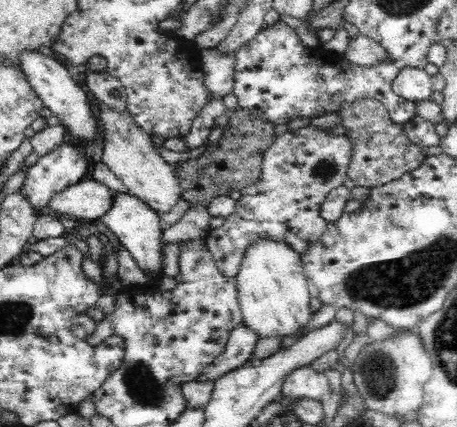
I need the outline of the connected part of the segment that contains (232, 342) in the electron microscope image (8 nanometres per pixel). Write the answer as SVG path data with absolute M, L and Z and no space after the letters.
M237 324L228 337L226 346L222 354L202 370L202 374L196 378L196 381L206 382L207 380L216 380L223 374L246 364L256 348L258 342L258 333L244 325Z

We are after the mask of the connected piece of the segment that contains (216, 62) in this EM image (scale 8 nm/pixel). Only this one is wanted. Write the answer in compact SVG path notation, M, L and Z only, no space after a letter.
M216 48L203 53L202 71L209 98L223 98L233 92L235 56L236 53L222 55Z

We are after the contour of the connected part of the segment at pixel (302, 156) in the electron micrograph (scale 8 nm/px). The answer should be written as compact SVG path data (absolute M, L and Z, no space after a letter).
M307 125L294 131L277 136L274 144L264 152L261 175L257 181L241 188L241 198L235 201L234 212L214 230L208 232L205 243L218 270L227 278L236 278L246 249L258 237L270 237L286 242L300 256L326 230L327 220L321 215L320 207L326 195L348 179L348 163L352 156L352 141L346 136L327 134L326 129Z

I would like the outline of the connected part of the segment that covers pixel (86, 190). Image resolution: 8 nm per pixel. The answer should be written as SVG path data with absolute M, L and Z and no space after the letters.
M94 179L81 180L52 196L45 211L81 221L92 221L110 208L114 195L115 192L108 186Z

